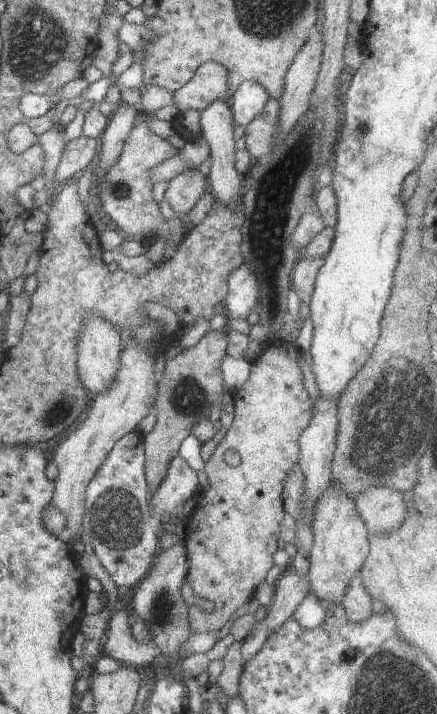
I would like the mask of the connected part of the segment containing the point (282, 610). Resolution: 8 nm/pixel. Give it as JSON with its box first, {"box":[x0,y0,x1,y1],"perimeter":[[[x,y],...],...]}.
{"box":[265,567,311,635],"perimeter":[[[288,567],[276,581],[269,613],[265,618],[268,635],[274,628],[280,628],[288,618],[292,618],[298,606],[311,594],[308,575],[301,577],[296,569]]]}

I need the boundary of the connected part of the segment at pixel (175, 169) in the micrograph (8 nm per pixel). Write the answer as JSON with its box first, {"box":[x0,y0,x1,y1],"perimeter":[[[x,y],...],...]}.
{"box":[150,136,210,186],"perimeter":[[[200,136],[195,141],[187,141],[176,156],[152,166],[150,174],[150,184],[154,186],[159,182],[172,180],[176,175],[186,172],[186,170],[197,169],[200,164],[204,164],[210,157],[210,145],[208,141]]]}

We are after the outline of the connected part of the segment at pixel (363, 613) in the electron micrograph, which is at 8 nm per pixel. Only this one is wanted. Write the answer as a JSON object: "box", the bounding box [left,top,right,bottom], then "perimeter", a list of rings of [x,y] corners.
{"box":[342,571,374,622],"perimeter":[[[360,571],[356,572],[348,582],[342,606],[350,622],[364,622],[374,613],[372,597],[364,588]]]}

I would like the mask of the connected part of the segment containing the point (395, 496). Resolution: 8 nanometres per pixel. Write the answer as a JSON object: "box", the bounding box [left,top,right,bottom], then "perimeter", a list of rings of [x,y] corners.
{"box":[354,486,406,535],"perimeter":[[[368,486],[354,500],[358,514],[363,518],[370,535],[388,534],[400,528],[406,520],[402,494],[394,488]]]}

